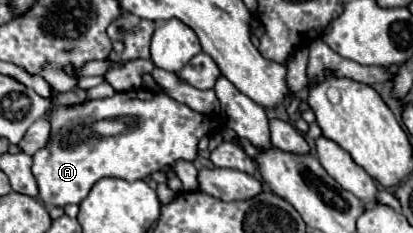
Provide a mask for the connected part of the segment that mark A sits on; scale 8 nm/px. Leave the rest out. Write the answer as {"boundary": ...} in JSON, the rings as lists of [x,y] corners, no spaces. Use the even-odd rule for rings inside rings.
{"boundary":[[[147,88],[115,92],[111,98],[87,100],[73,106],[55,106],[51,110],[51,136],[47,146],[33,154],[33,176],[39,186],[39,200],[51,206],[79,204],[101,178],[141,180],[165,166],[173,166],[175,160],[195,160],[197,142],[201,136],[215,132],[221,120],[199,114],[189,106],[169,98],[167,94],[151,92]],[[65,114],[85,114],[83,118],[65,118]],[[123,118],[127,130],[117,136],[81,136],[81,128],[97,120]],[[75,132],[75,138],[73,138]]]}

